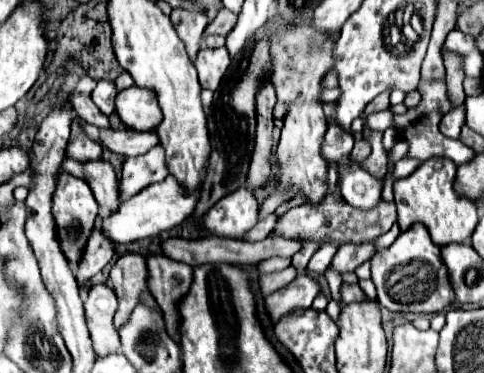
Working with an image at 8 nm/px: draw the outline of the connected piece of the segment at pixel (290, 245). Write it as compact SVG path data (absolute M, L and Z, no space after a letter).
M269 235L267 239L259 243L245 243L237 239L223 239L223 237L207 237L207 239L195 239L195 241L185 241L185 239L167 239L163 243L163 251L167 257L187 263L191 267L195 265L205 265L205 263L229 263L229 265L255 265L259 261L271 259L271 257L291 257L301 249L301 243L289 241L289 239L279 239L277 235Z

